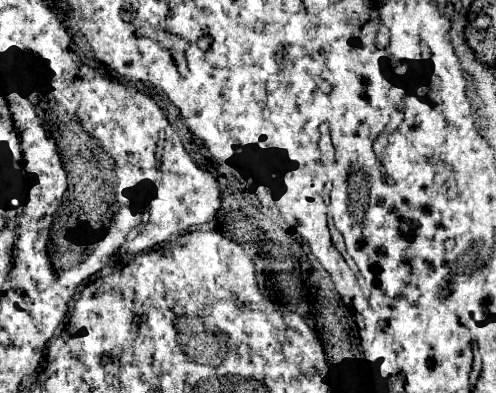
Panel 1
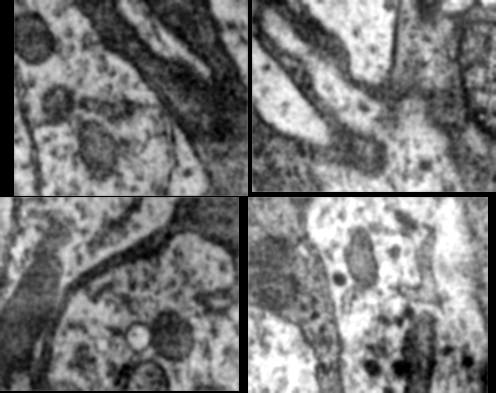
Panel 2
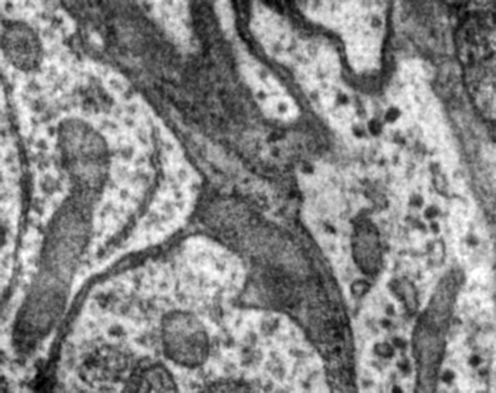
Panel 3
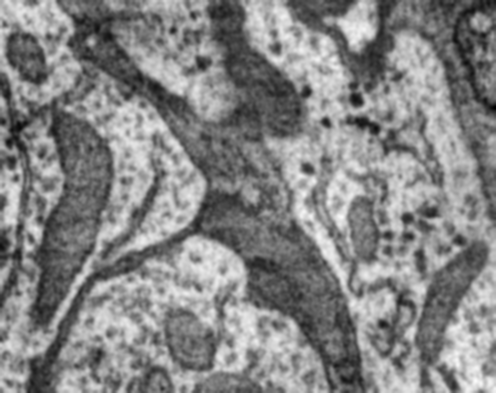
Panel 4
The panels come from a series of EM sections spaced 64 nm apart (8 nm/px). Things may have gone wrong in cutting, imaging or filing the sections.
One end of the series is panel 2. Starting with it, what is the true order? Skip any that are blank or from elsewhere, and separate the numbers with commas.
2, 3, 4, 1

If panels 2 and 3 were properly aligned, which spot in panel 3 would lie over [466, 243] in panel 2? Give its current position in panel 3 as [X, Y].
[474, 244]

